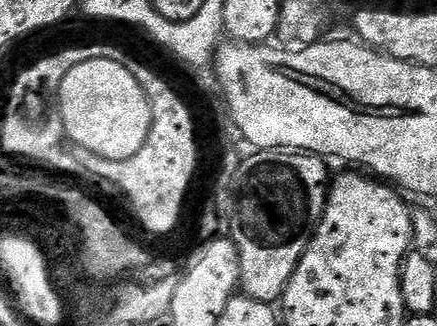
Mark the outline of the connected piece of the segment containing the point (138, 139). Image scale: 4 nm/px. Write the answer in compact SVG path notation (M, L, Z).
M115 57L87 60L67 72L61 85L59 121L64 133L82 151L107 160L127 160L143 148L151 132L153 113L144 88Z

